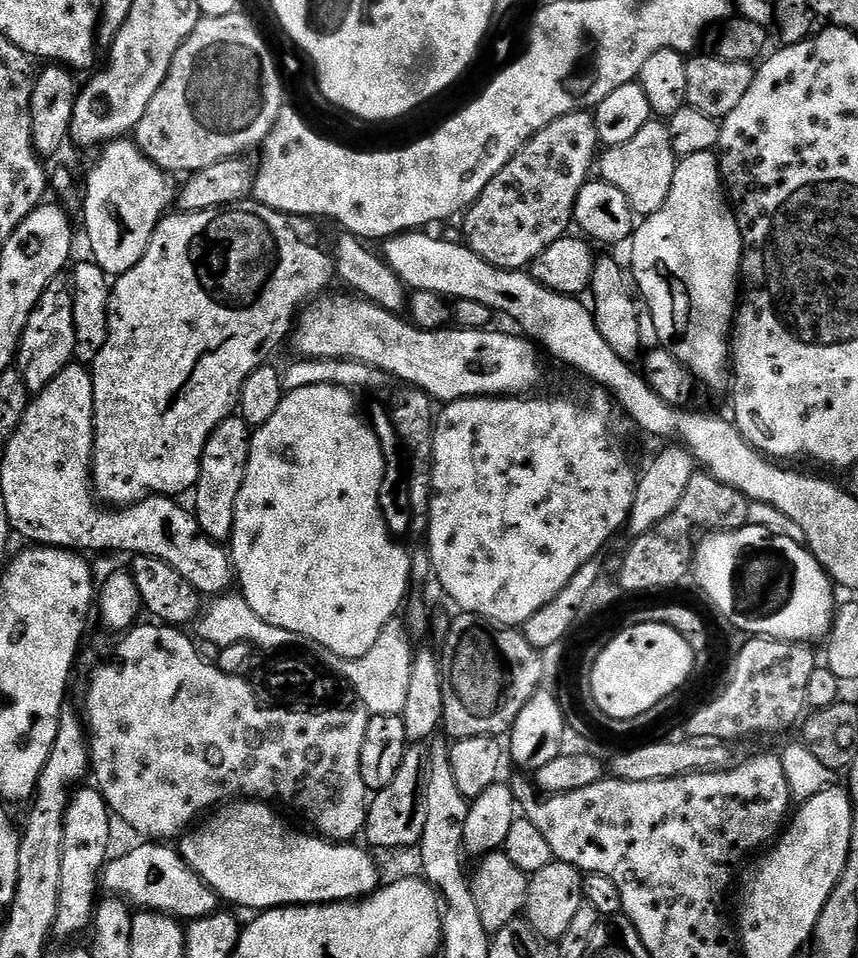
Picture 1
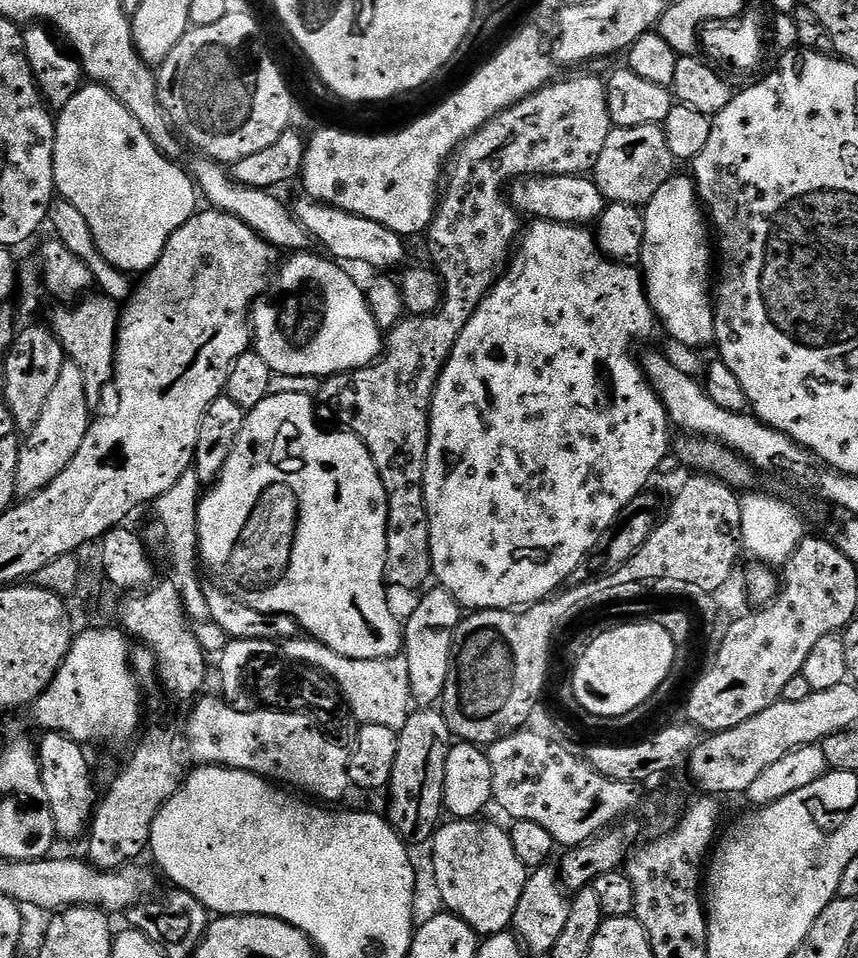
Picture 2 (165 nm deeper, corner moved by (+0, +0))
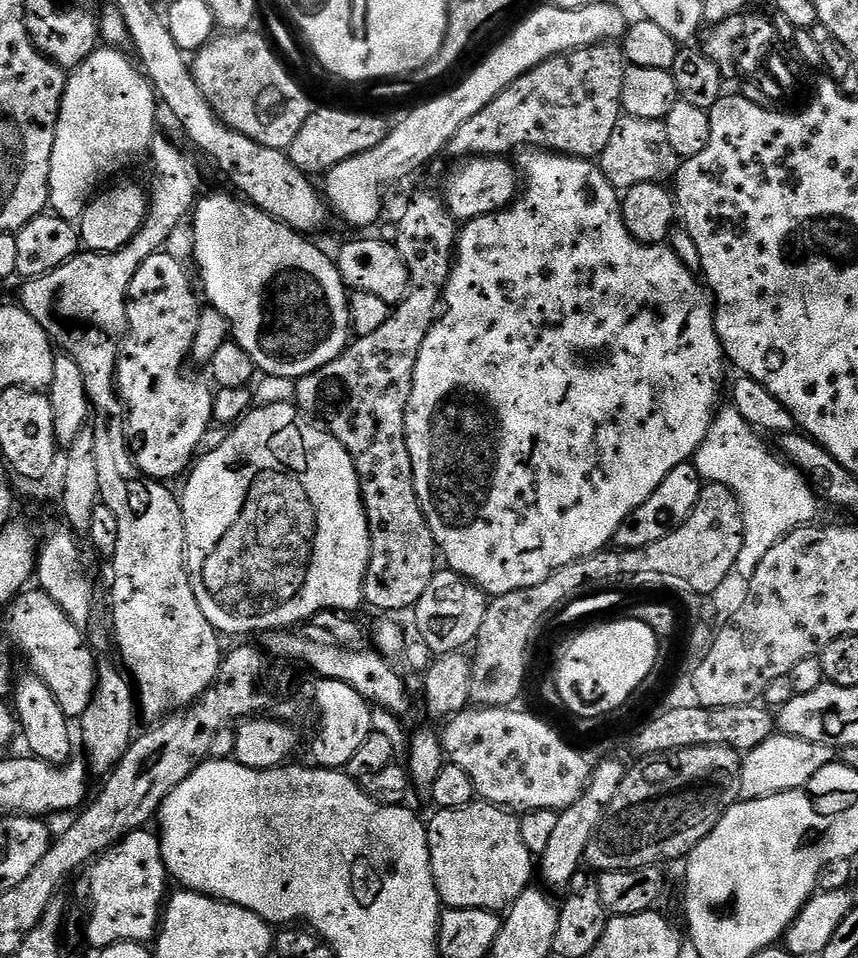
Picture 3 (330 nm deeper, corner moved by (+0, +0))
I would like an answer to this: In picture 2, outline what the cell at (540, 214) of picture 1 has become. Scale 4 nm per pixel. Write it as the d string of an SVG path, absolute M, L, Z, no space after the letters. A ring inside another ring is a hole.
M572 76L569 80L553 79L552 83L544 88L539 88L534 94L530 94L526 98L522 98L514 106L510 106L506 110L502 110L494 118L490 118L490 122L486 122L486 126L482 126L477 132L464 141L458 149L458 158L453 159L450 164L450 171L446 176L446 187L443 189L442 195L438 200L436 217L429 226L426 239L428 239L428 252L432 255L431 263L439 274L444 285L444 303L436 312L430 313L428 316L412 316L411 318L401 319L400 323L395 324L386 336L386 354L381 355L379 360L366 367L358 369L356 372L340 372L336 376L329 376L320 385L318 393L319 399L332 400L332 404L336 407L336 412L340 415L340 420L347 431L352 432L366 446L366 450L370 450L370 454L374 458L374 464L378 470L378 474L382 478L382 486L388 495L388 561L386 562L386 570L384 571L385 581L389 585L408 587L420 590L427 580L432 576L432 555L430 554L430 522L428 521L428 511L426 510L426 494L424 493L424 475L426 474L426 450L428 449L428 431L430 430L430 418L432 417L432 399L434 398L434 390L436 383L440 380L440 371L444 368L448 356L454 350L454 346L458 342L458 338L462 334L462 330L466 330L466 326L470 322L470 318L474 318L474 314L478 310L478 306L484 300L484 297L492 291L492 285L496 283L504 274L504 269L509 260L514 255L514 249L517 247L518 241L522 236L522 227L520 228L521 213L516 211L511 199L506 195L506 189L510 182L515 182L521 178L531 178L534 176L578 176L581 174L591 173L598 162L598 154L602 154L602 146L606 146L606 138L611 134L614 127L608 106L606 104L606 83L603 79L599 80L596 76Z

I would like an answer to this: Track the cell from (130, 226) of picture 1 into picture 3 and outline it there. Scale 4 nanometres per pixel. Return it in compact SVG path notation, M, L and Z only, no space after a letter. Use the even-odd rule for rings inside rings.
M116 46L97 47L96 51L90 54L90 58L79 64L68 77L68 85L60 107L58 130L54 134L54 154L50 154L48 183L48 202L51 211L63 220L79 221L84 207L96 195L101 185L111 181L111 176L122 171L131 160L136 160L139 156L147 157L152 139L158 135L156 91L152 89L152 84L143 71L133 61L132 65L120 52L123 51Z

